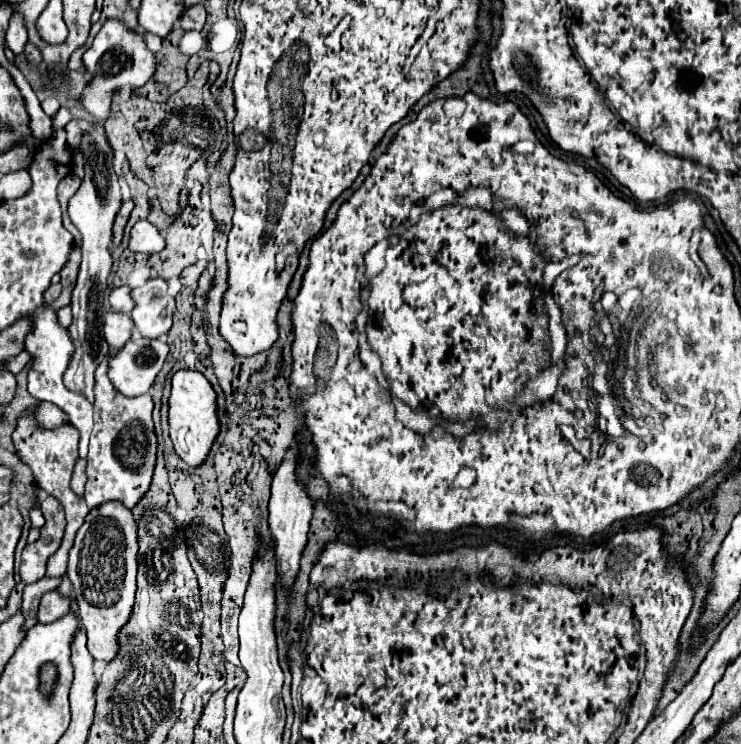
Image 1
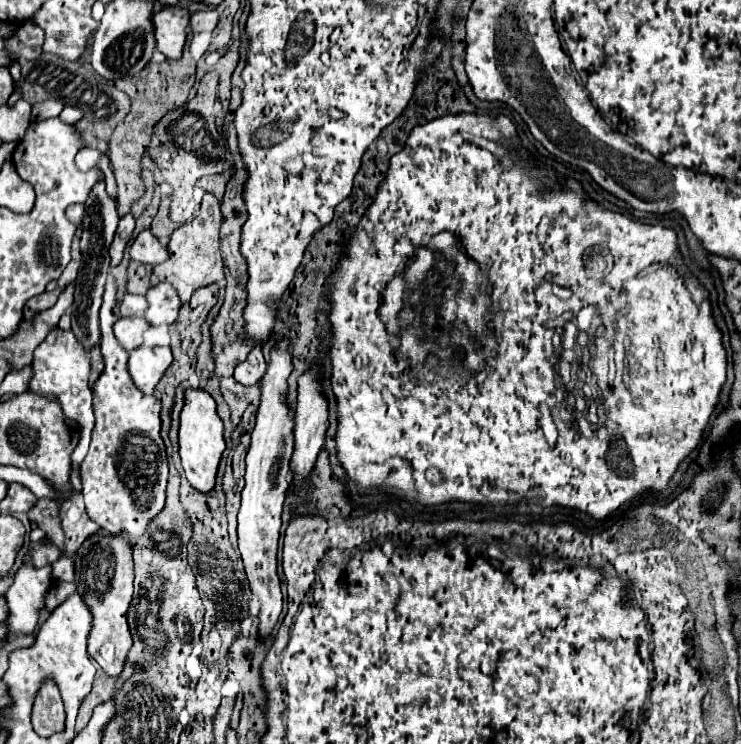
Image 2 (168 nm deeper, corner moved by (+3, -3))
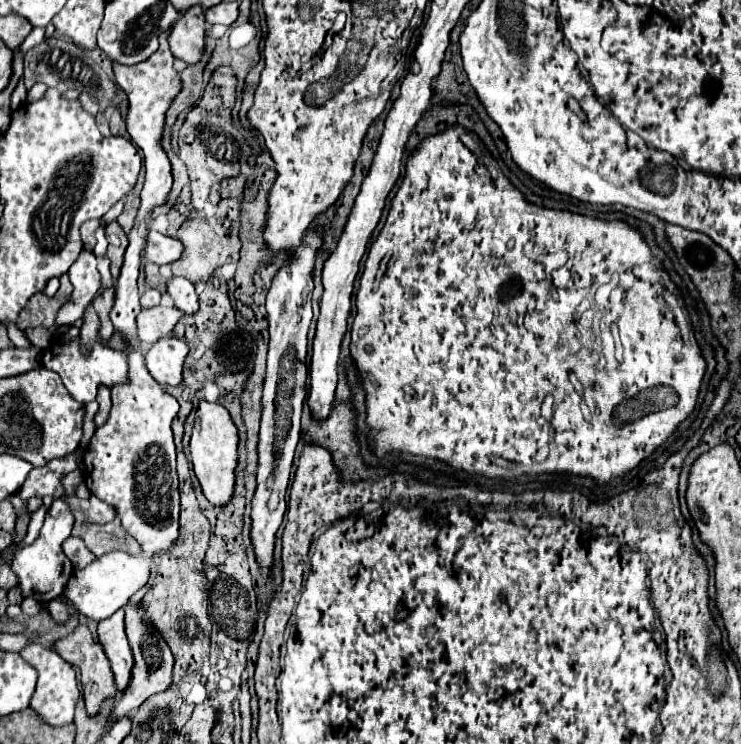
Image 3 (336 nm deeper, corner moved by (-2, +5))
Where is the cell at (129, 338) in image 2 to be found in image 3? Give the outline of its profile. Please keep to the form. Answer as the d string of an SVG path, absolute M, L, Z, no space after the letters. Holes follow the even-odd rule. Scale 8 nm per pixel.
M153 306L153 308L141 310L137 316L137 334L141 344L151 346L161 336L173 332L181 316L183 312L173 306Z

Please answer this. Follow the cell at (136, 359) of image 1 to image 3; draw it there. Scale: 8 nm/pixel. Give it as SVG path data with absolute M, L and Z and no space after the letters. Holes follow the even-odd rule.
M163 336L149 348L145 356L149 374L161 386L177 386L181 382L181 366L187 352L189 348L183 340L175 336Z

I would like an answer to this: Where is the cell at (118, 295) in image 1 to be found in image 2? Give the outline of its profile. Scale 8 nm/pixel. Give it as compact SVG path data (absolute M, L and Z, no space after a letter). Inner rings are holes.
M126 294L122 300L122 316L142 316L148 308L148 302L144 296L136 296L136 294Z

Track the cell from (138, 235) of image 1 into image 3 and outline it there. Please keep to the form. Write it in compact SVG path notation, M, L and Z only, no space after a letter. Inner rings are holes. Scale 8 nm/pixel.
M149 232L145 244L145 258L155 264L169 264L181 256L181 242L175 238L167 238L159 232Z

